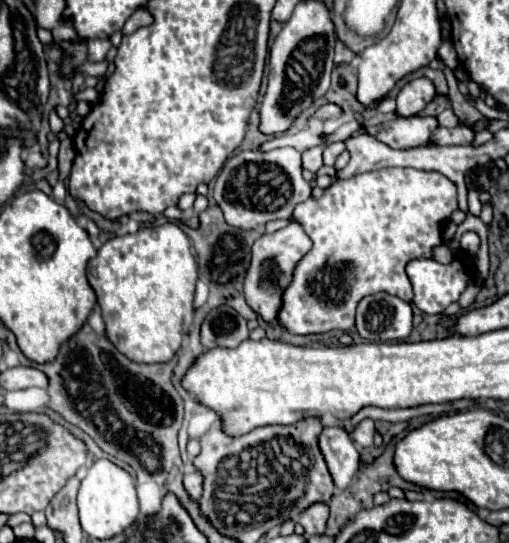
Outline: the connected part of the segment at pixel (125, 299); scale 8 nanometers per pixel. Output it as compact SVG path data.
M165 222L161 226L139 228L135 234L115 236L107 240L97 256L89 260L87 278L97 294L107 338L131 360L143 360L145 364L169 362L193 322L193 294L197 282L197 262L191 254L191 240L175 222Z

